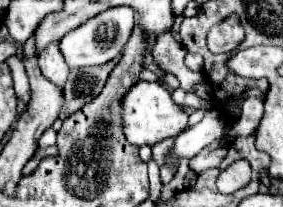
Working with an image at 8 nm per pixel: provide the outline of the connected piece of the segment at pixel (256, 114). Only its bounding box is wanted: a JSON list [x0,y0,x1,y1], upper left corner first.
[226,96,264,138]

